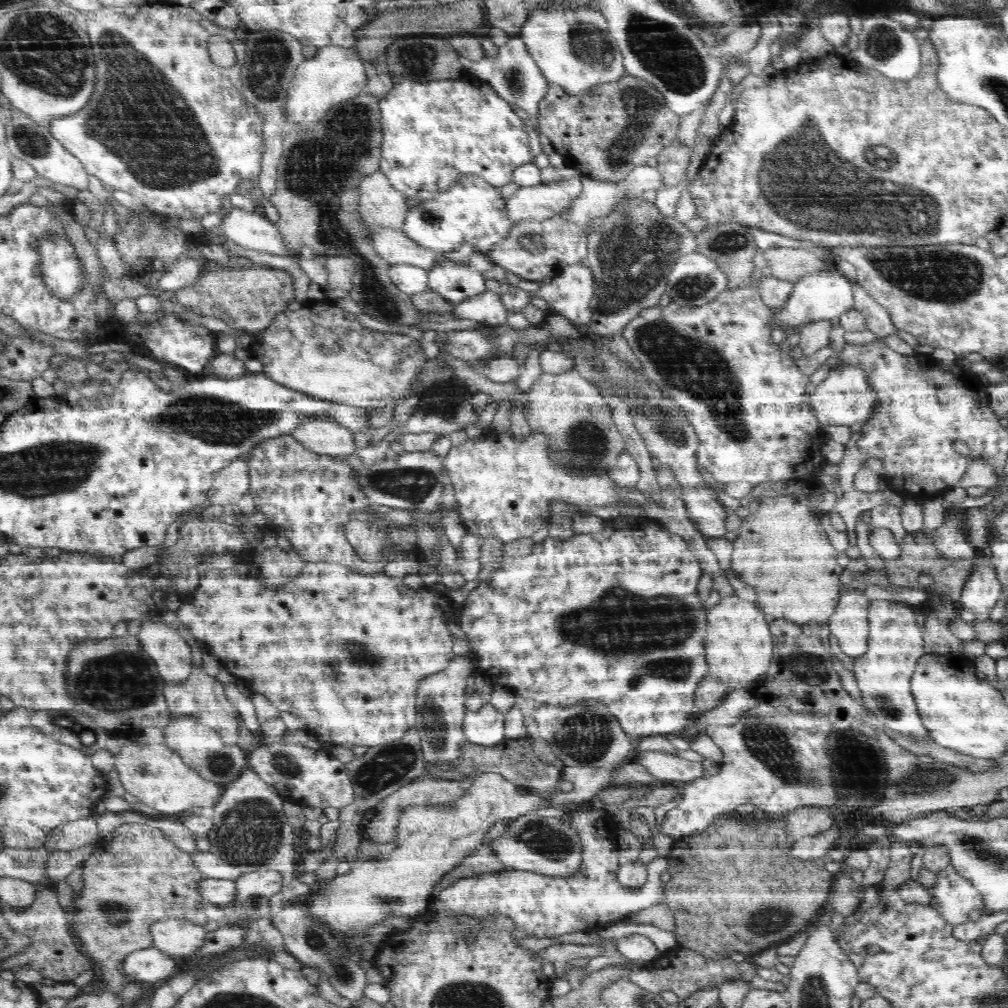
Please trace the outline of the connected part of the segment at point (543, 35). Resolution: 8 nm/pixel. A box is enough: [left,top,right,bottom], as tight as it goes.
[520,5,626,96]

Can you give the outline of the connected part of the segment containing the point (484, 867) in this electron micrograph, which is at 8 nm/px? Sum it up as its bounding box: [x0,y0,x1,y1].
[433,842,506,896]

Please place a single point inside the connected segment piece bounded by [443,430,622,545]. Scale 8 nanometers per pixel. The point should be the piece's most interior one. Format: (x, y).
(504, 486)

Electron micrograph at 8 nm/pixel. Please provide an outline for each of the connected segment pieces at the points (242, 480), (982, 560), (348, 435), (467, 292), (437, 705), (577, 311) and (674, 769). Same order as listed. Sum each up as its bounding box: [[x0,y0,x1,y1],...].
[[208,457,249,507],[961,552,1003,614],[291,416,357,457],[428,259,486,304],[415,655,475,768],[534,260,594,338],[635,751,704,785]]

